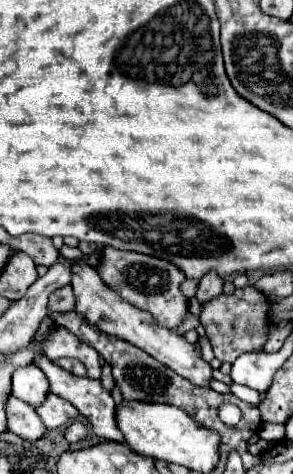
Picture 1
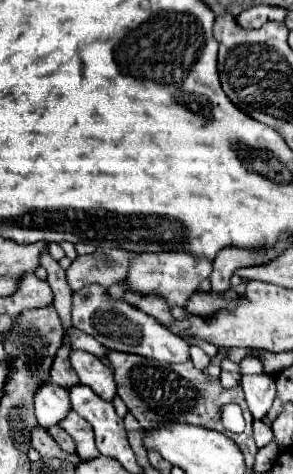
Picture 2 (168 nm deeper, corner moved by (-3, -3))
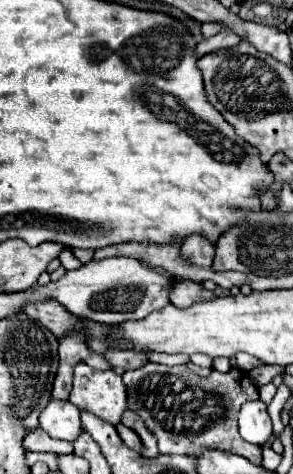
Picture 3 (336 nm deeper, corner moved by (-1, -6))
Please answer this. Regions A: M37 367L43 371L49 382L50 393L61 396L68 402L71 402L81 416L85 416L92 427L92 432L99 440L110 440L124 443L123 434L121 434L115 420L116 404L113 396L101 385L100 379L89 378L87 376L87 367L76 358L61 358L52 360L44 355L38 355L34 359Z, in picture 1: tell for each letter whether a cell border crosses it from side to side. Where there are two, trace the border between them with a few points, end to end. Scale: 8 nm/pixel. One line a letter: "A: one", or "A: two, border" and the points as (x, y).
A: two, border (55, 360), (56, 363), (68, 371), (79, 376), (86, 376)

